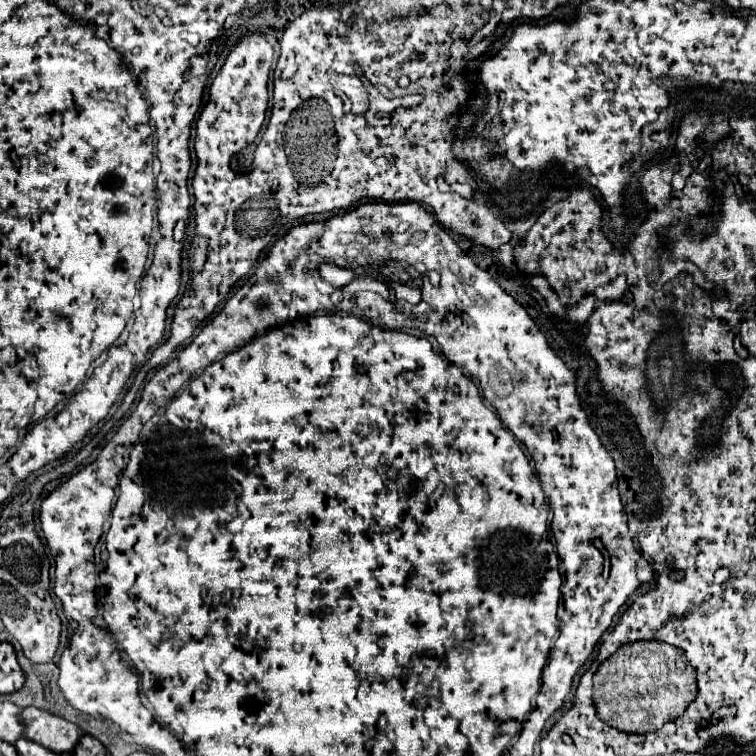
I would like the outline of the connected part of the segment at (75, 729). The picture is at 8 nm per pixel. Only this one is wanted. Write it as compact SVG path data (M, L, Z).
M38 707L22 709L20 721L24 721L26 739L42 743L46 749L54 753L72 751L82 735L82 729L78 725Z

